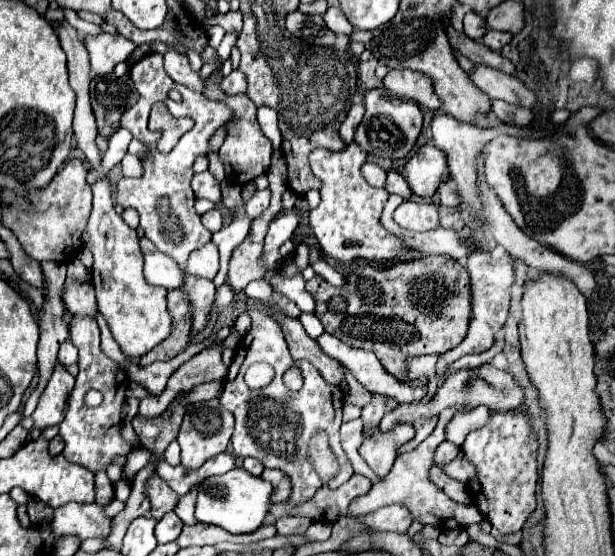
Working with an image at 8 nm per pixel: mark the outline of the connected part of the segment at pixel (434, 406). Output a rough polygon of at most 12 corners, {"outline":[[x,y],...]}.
{"outline":[[492,364],[450,374],[428,402],[398,404],[380,430],[444,408],[520,410],[524,392]]}

